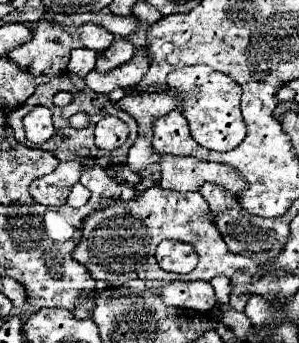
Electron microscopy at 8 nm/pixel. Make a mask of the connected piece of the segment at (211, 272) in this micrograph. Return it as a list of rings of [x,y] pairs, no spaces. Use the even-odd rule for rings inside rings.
[[[155,185],[134,200],[112,200],[104,210],[96,210],[82,220],[82,240],[74,248],[72,258],[86,266],[90,276],[102,286],[122,286],[124,282],[142,280],[212,280],[218,274],[234,276],[236,270],[254,270],[250,258],[228,252],[228,246],[214,226],[214,218],[208,210],[208,202],[200,192],[174,192]],[[162,240],[182,240],[196,248],[200,256],[198,266],[188,274],[166,272],[156,262],[156,248]]]

